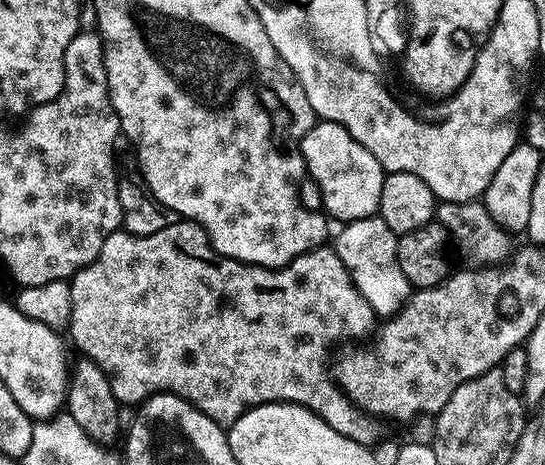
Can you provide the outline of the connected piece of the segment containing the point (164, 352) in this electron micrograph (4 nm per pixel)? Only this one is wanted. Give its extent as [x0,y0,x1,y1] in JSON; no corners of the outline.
[69,220,379,448]

